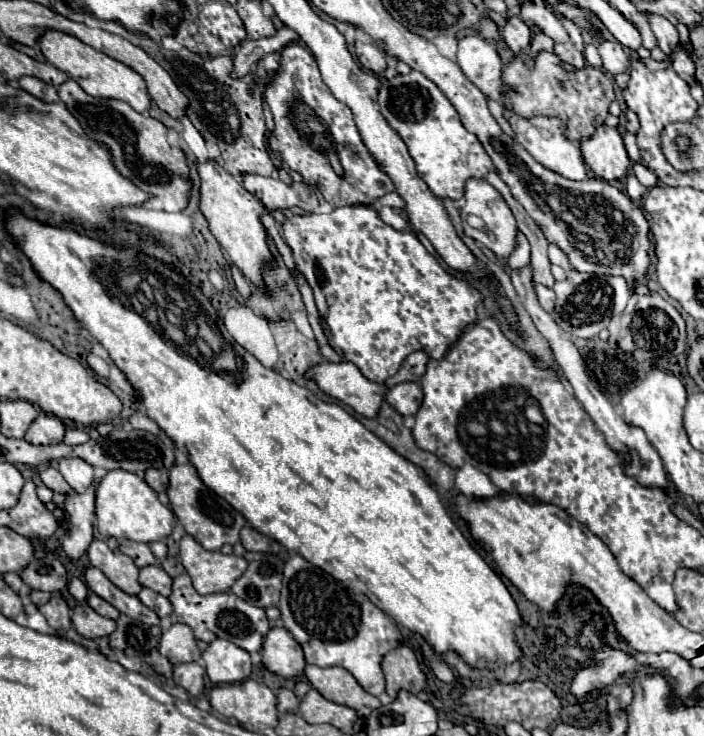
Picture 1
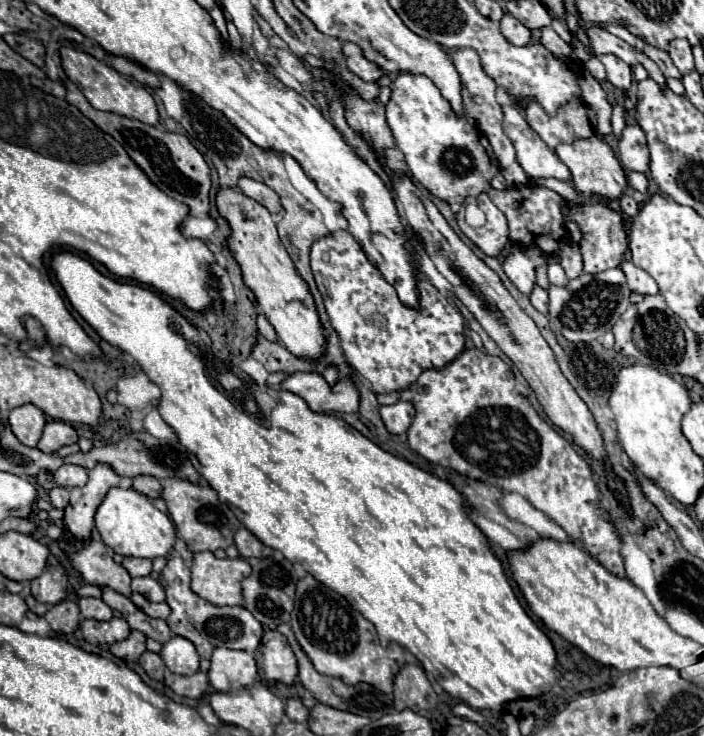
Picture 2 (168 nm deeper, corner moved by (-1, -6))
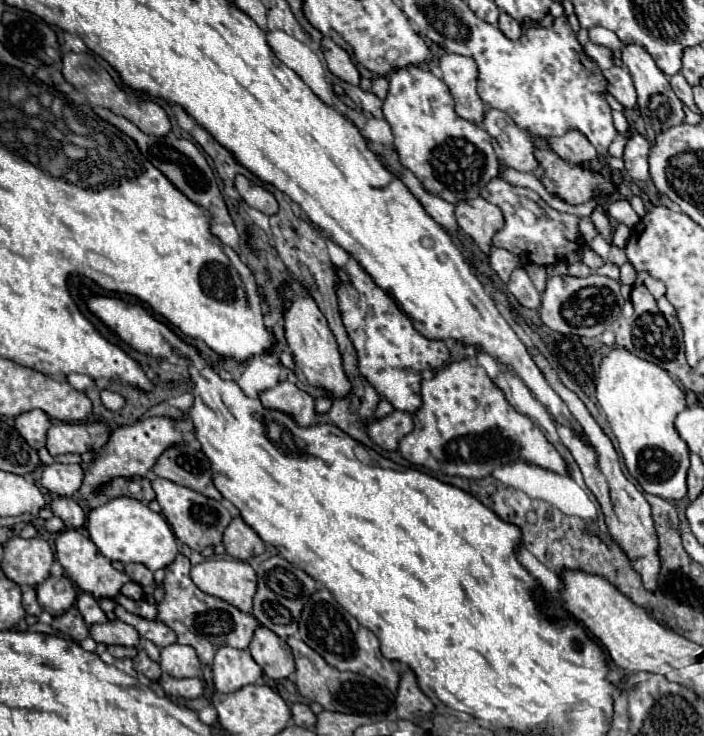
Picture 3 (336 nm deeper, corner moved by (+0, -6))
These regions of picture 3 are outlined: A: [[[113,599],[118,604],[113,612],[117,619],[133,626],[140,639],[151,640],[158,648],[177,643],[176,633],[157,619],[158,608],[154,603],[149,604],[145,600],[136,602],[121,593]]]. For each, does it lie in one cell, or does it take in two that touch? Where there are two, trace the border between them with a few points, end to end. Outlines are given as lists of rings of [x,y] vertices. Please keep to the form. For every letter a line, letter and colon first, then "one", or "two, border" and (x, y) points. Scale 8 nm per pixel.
A: two, border (118, 604), (147, 619), (156, 619)

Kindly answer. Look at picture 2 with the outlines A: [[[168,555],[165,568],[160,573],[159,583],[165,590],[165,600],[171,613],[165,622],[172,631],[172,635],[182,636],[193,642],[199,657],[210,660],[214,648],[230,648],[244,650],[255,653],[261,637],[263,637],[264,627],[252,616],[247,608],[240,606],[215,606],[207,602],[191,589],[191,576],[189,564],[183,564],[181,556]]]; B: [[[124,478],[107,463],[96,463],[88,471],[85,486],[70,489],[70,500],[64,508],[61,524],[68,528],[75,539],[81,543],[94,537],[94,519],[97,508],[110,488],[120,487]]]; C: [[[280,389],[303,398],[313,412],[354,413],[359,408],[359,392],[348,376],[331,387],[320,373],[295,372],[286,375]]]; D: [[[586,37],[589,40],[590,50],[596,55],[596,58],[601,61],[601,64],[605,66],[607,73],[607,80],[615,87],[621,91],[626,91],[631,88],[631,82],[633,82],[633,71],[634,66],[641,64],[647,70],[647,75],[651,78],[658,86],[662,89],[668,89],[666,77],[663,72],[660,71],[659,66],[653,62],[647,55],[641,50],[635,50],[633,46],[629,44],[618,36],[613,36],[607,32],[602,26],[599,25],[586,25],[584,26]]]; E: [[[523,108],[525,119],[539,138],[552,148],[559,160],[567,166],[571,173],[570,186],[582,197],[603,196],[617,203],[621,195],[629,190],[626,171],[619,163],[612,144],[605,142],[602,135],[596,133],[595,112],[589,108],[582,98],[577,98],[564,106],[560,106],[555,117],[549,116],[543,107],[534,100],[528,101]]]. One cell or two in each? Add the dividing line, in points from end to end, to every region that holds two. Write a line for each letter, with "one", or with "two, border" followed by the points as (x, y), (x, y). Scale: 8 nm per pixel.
A: one
B: one
C: one
D: two, border (596, 55), (611, 53), (616, 55), (631, 69)
E: two, border (596, 134), (570, 143), (559, 143), (553, 149)

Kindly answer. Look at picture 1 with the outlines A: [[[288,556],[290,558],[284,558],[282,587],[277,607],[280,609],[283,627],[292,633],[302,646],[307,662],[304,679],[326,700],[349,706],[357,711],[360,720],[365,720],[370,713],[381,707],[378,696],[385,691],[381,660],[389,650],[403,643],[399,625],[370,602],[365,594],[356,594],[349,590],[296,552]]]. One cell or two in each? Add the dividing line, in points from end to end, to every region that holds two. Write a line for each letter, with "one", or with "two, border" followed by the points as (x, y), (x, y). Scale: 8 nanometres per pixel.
A: two, border (307, 665), (315, 664), (321, 667), (337, 665), (343, 667), (364, 690), (377, 697)

